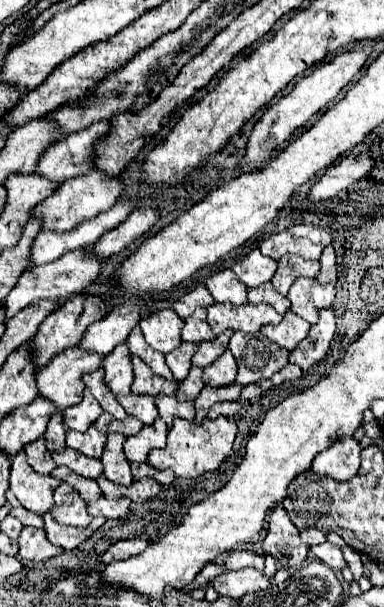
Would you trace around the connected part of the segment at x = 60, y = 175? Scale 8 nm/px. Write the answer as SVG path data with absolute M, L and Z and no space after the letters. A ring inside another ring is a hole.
M97 121L93 127L77 131L59 143L49 145L39 161L35 175L41 175L49 181L63 183L77 175L87 175L91 171L91 153L93 143L103 139L109 131L109 121Z

